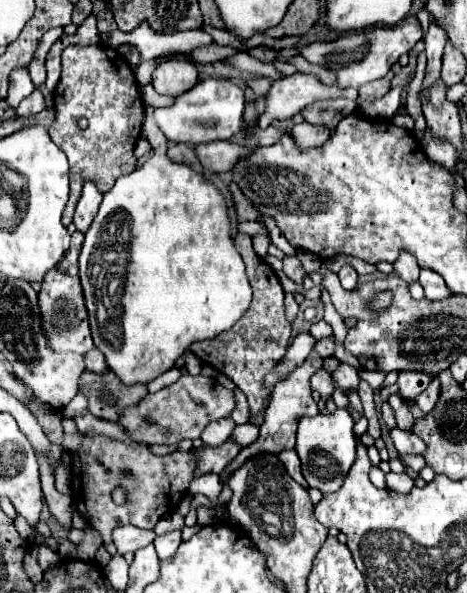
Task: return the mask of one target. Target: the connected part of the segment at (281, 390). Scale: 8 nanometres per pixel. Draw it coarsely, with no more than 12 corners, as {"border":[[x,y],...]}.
{"border":[[307,357],[273,387],[255,443],[223,471],[257,453],[295,447],[301,417],[319,413],[311,375],[323,359]]}

